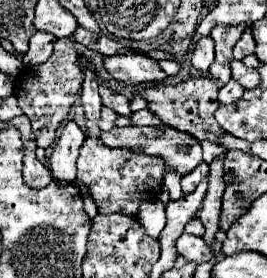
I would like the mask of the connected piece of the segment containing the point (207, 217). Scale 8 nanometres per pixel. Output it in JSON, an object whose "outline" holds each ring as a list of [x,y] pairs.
{"outline":[[[219,155],[211,163],[211,173],[209,173],[209,189],[203,199],[203,207],[197,213],[201,223],[205,225],[205,235],[203,241],[213,245],[215,233],[219,231],[219,213],[221,213],[221,197],[225,191],[225,181],[223,181],[223,155]]]}

